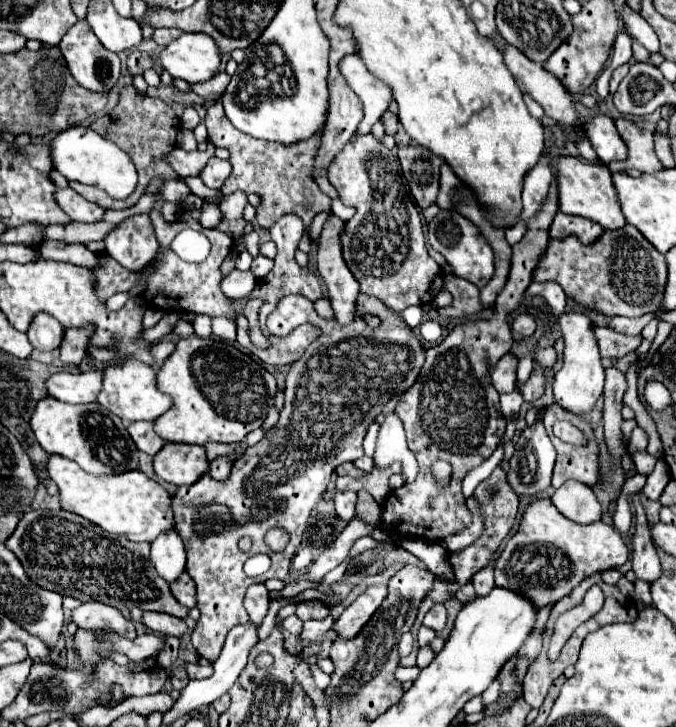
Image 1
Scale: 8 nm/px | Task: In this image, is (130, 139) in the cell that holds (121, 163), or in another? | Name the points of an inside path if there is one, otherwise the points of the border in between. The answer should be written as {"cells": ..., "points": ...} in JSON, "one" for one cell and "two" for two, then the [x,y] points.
{"cells":"two","points":[[69,181],[99,187],[116,201],[127,199],[137,187],[138,174],[129,154],[122,148],[119,148],[112,140],[97,134],[91,127]]}

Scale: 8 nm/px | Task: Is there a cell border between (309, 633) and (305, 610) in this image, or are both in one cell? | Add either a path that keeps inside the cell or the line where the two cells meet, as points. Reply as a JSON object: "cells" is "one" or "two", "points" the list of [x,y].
{"cells":"two","points":[[304,623],[309,620],[320,620],[326,618],[330,614]]}

